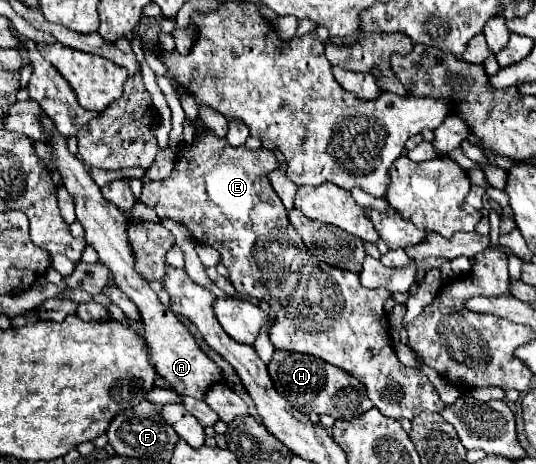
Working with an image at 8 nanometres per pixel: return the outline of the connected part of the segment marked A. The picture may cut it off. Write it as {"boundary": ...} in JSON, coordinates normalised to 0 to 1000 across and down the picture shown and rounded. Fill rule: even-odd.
{"boundary":[[[82,250],[78,272],[82,272],[86,289],[97,289],[97,306],[93,306],[93,315],[101,319],[97,353],[112,371],[123,409],[138,422],[142,470],[149,474],[149,483],[160,496],[160,509],[157,509],[160,526],[172,530],[183,543],[187,565],[205,582],[205,591],[213,599],[213,612],[261,668],[261,690],[269,698],[269,728],[272,728],[276,750],[280,750],[280,776],[284,776],[284,784],[291,789],[291,802],[302,815],[302,819],[291,819],[291,832],[325,841],[325,845],[332,845],[340,853],[358,853],[358,858],[377,862],[384,841],[388,841],[388,832],[399,832],[403,823],[418,823],[414,797],[373,754],[369,737],[351,716],[351,707],[332,690],[332,681],[295,647],[295,638],[280,621],[276,603],[261,586],[254,586],[254,578],[250,578],[250,565],[254,565],[250,560],[250,543],[246,543],[246,530],[239,522],[239,474],[235,474],[231,457],[216,453],[216,444],[209,444],[205,435],[198,435],[187,422],[187,405],[172,388],[172,379],[160,366],[157,349],[149,349],[149,341],[142,341],[142,336],[134,336],[127,328],[123,297],[104,284],[97,259]]]}

